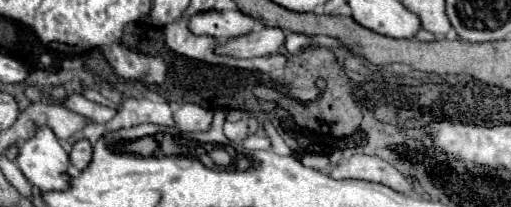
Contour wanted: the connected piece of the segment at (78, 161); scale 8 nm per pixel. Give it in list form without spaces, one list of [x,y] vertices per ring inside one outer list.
[[[81,139],[77,143],[73,143],[73,151],[69,153],[71,157],[71,165],[81,171],[85,169],[85,165],[89,165],[89,161],[93,159],[93,145],[87,139]]]

